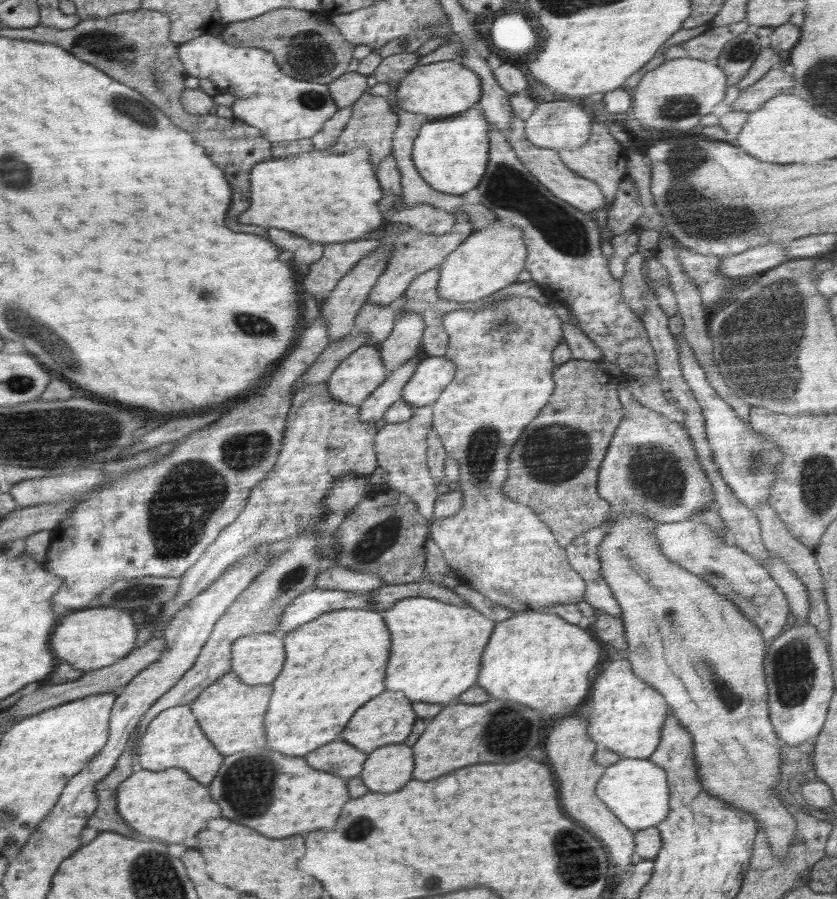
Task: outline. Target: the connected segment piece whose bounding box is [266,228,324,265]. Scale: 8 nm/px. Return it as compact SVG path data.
M268 228L268 238L280 246L280 250L289 250L292 252L292 262L304 262L311 265L322 257L323 243L310 242L304 240L302 236L296 236L292 232L284 232L284 230L274 230Z

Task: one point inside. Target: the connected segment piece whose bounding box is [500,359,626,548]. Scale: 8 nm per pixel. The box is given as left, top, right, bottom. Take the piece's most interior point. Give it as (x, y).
(553, 468)

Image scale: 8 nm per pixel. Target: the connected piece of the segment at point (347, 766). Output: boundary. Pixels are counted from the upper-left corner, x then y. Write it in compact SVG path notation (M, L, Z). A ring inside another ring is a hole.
M334 740L324 746L316 747L316 750L304 758L313 769L332 772L349 780L362 772L367 753L346 741Z

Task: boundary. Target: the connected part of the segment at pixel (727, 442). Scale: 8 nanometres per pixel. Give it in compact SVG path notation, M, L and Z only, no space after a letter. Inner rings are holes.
M682 334L675 337L678 360L682 376L693 392L705 419L706 439L712 447L712 459L718 465L718 471L722 473L722 479L728 483L728 487L734 491L734 495L746 503L746 507L756 514L756 509L762 503L768 503L770 498L770 486L774 482L774 470L780 462L780 452L772 442L768 442L760 432L756 432L750 423L743 422L736 411L728 405L716 393L706 379L706 371L698 365L694 351ZM760 502L760 504L758 504Z

